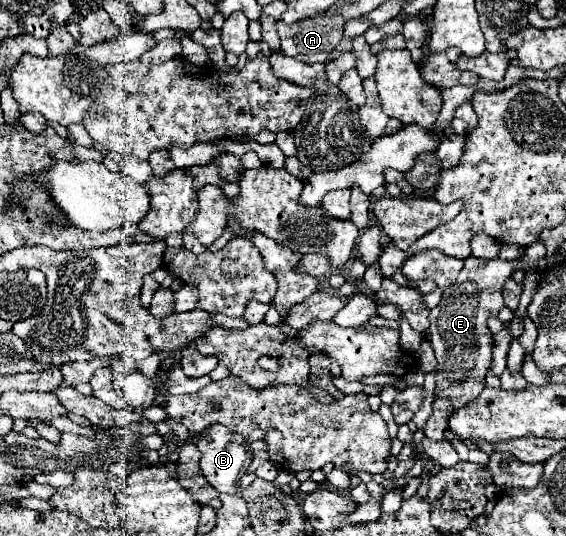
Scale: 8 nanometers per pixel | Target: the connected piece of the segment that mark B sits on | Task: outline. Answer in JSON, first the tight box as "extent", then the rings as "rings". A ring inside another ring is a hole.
{"extent":[196,425,252,493],"rings":[[[212,425],[208,429],[204,429],[204,435],[206,437],[198,437],[196,439],[196,447],[200,449],[202,453],[202,459],[200,459],[200,469],[202,469],[202,475],[208,479],[208,483],[216,489],[216,491],[222,491],[222,493],[236,493],[238,489],[238,483],[240,479],[244,477],[250,461],[252,461],[252,451],[250,447],[242,445],[244,439],[236,433],[232,433],[228,427],[224,425]]]}

